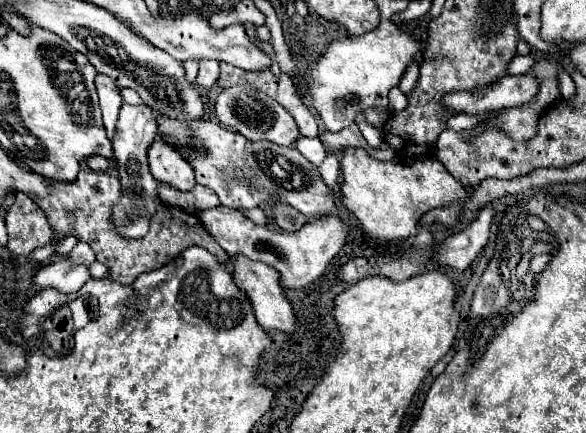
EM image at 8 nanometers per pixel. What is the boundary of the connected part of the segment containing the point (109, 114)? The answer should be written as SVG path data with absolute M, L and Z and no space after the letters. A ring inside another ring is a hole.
M97 73L97 77L95 77L95 87L99 93L99 103L103 109L103 121L105 121L107 135L113 137L113 129L117 123L117 115L119 115L119 107L123 103L123 97L121 97L119 89L113 85L113 81L101 73Z

